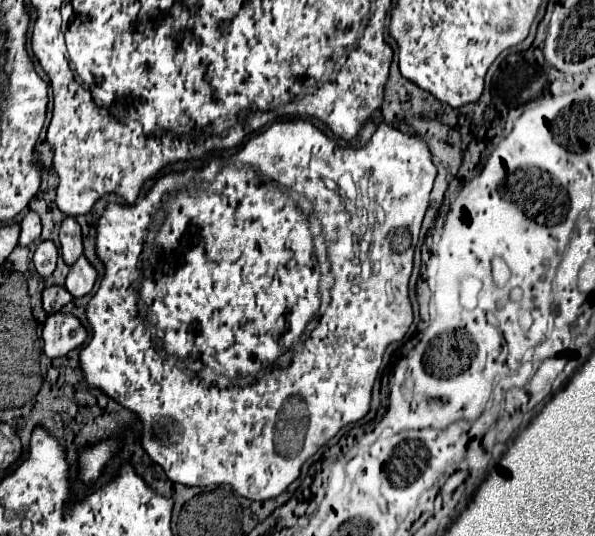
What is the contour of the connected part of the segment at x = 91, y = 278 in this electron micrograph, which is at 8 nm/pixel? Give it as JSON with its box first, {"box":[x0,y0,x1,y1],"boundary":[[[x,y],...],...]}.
{"box":[65,257,97,297],"boundary":[[[79,257],[71,269],[69,269],[69,275],[65,279],[65,289],[73,295],[73,297],[83,297],[87,295],[93,285],[95,285],[95,279],[97,279],[97,271],[89,265],[89,261],[85,257]]]}

